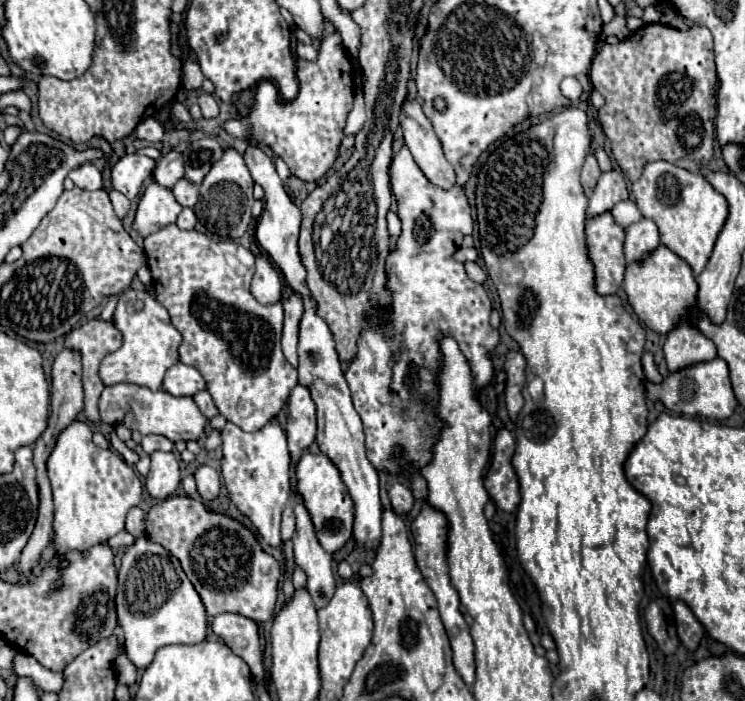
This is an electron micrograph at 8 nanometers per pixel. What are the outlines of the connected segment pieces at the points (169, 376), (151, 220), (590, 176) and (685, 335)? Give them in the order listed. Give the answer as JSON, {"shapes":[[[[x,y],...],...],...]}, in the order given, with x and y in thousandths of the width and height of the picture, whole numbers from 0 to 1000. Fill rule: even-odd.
{"shapes":[[[[238,518],[224,526],[219,555],[230,563],[238,563],[238,566],[243,566],[243,563],[259,566],[264,558],[275,558],[278,552],[275,552],[272,535],[262,524]]],[[[203,261],[184,295],[181,307],[181,327],[197,338],[200,332],[213,330],[216,324],[235,318],[238,307],[246,301],[246,295],[232,284],[232,272],[224,267],[216,267],[213,261]]],[[[791,218],[785,227],[785,235],[783,235],[783,244],[780,244],[780,264],[783,264],[788,281],[796,275],[804,250],[807,250],[807,241],[801,235],[801,227],[796,224],[796,218]]],[[[925,461],[906,466],[895,478],[890,504],[893,504],[898,532],[914,529],[914,526],[936,521],[936,518],[957,515],[962,509],[960,489],[952,486],[938,469],[928,466]]]]}

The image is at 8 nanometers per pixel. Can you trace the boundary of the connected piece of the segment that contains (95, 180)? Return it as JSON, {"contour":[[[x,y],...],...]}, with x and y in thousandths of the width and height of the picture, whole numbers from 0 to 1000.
{"contour":[[[111,233],[109,238],[98,241],[93,247],[95,258],[106,267],[106,270],[117,270],[117,272],[128,272],[128,270],[136,270],[138,267],[138,255],[136,255],[136,247],[133,241],[125,235],[125,233]]]}

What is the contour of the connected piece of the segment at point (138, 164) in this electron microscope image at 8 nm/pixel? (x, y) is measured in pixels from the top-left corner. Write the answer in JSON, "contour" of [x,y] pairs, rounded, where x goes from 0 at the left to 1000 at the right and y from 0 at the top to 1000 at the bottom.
{"contour":[[[168,221],[149,241],[152,270],[165,275],[170,284],[181,284],[189,272],[192,258],[205,247],[208,230],[189,221]]]}

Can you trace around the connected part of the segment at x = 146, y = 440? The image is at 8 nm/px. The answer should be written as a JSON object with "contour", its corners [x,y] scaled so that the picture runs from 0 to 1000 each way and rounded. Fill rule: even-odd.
{"contour":[[[195,621],[189,629],[189,638],[195,646],[203,649],[205,643],[230,643],[232,632],[219,621]]]}

